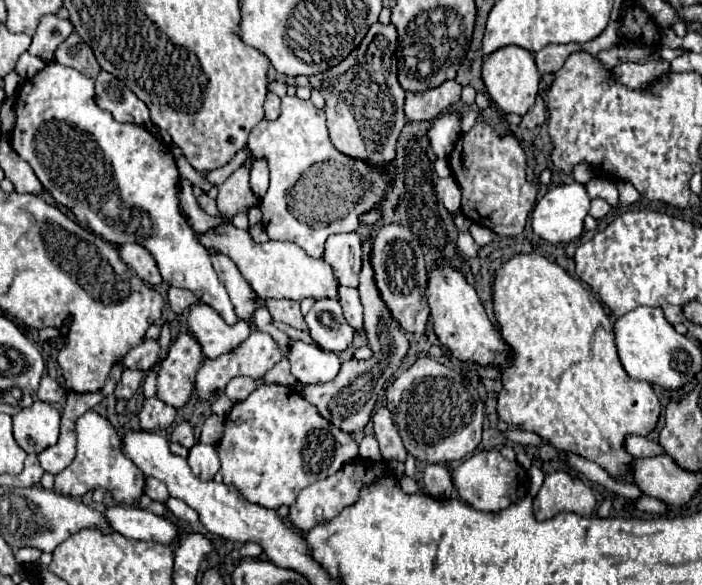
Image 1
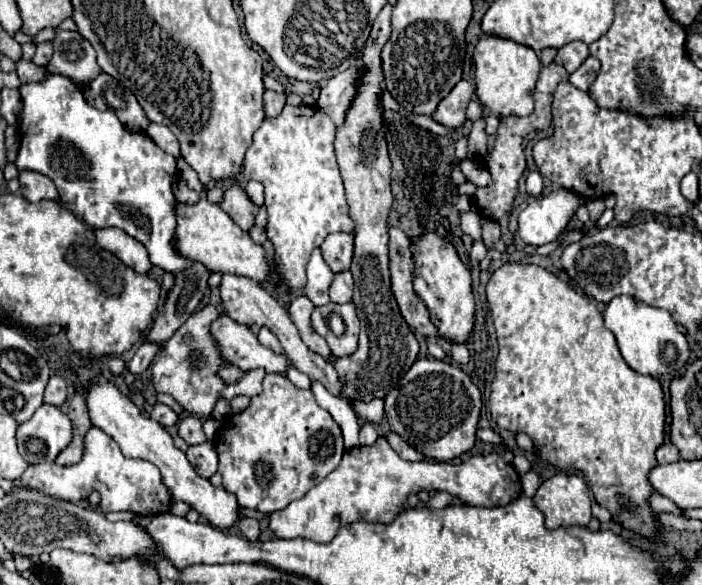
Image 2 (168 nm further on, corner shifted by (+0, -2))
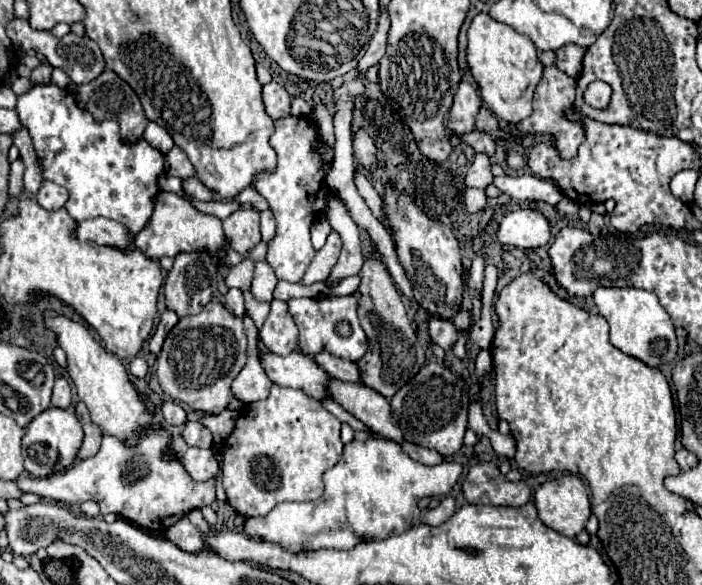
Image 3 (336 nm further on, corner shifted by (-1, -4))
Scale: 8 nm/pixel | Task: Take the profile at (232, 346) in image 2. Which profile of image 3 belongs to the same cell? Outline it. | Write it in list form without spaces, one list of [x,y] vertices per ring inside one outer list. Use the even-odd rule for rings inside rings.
[[[296,350],[288,356],[268,352],[260,354],[260,364],[268,378],[278,386],[300,388],[316,400],[328,396],[328,374],[310,356],[304,356]]]

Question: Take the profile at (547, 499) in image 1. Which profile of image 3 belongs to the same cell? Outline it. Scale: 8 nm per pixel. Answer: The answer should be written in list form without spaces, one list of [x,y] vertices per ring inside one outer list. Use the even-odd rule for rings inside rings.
[[[564,474],[560,478],[554,478],[554,480],[544,482],[534,492],[534,504],[538,508],[540,520],[548,528],[552,528],[552,530],[556,530],[556,532],[560,532],[560,534],[564,534],[568,538],[576,538],[586,528],[586,522],[588,522],[588,518],[592,514],[590,512],[588,490],[586,490],[584,482],[578,476],[574,476],[574,474]]]

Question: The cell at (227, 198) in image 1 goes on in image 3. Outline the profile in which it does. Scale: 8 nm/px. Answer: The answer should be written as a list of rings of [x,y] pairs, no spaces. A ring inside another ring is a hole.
[[[238,208],[224,220],[224,232],[238,254],[246,254],[260,242],[260,214],[252,208]]]

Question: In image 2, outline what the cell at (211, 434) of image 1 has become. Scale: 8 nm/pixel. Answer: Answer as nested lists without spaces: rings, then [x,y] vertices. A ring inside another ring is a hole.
[[[207,304],[203,310],[195,312],[161,348],[153,362],[153,386],[157,392],[173,396],[187,412],[199,418],[211,418],[211,412],[221,398],[225,382],[217,374],[227,362],[211,334],[211,324],[219,318],[219,310]]]

